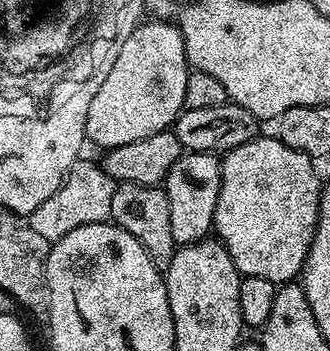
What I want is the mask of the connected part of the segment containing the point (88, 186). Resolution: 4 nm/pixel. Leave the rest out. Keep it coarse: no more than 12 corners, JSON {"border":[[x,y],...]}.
{"border":[[86,157],[29,226],[54,241],[108,222],[116,180]]}

